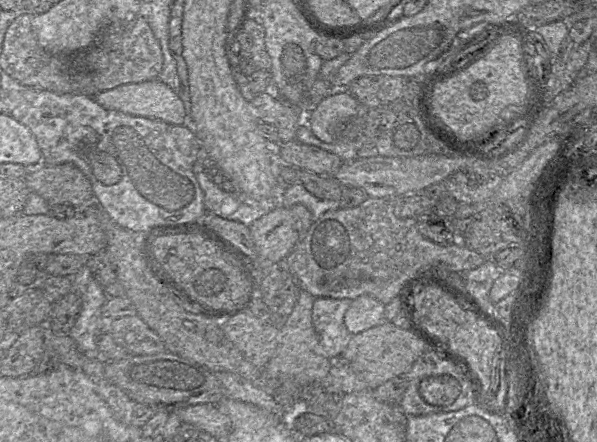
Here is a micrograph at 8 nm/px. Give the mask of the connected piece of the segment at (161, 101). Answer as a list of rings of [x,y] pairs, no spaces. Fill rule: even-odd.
[[[158,79],[141,83],[123,84],[113,89],[99,92],[94,99],[99,105],[108,110],[119,111],[132,116],[156,119],[178,126],[183,125],[184,122],[184,103],[169,86]]]

